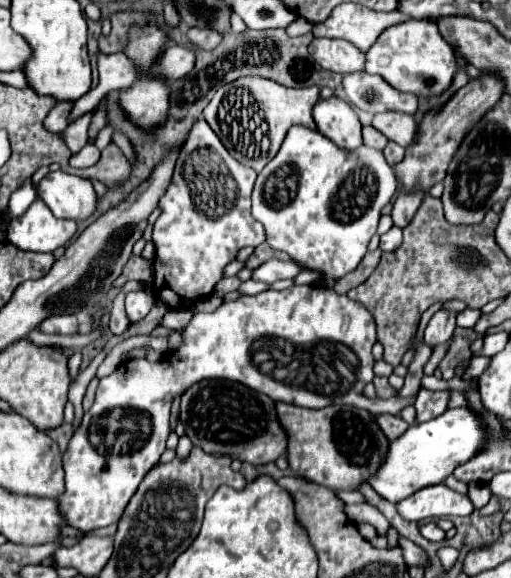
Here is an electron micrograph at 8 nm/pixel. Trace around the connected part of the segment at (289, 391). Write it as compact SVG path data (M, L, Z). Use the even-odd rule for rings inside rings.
M293 285L289 289L283 289L283 291L263 291L259 295L253 295L253 297L239 297L235 301L227 301L223 303L221 307L217 307L213 313L197 313L193 315L193 319L189 321L189 325L181 331L181 337L183 337L183 343L179 349L167 353L163 359L151 363L147 359L129 359L129 361L123 361L111 375L103 377L99 381L99 387L97 387L97 395L95 395L95 403L93 407L83 415L83 421L79 425L79 429L75 431L75 435L71 437L69 441L69 447L67 451L63 453L63 469L65 469L65 493L61 497L57 497L63 513L67 513L67 523L79 531L91 531L91 529L99 529L99 527L109 527L113 523L117 523L121 519L121 513L123 509L127 507L129 499L133 497L133 493L137 491L141 479L145 477L145 473L159 463L159 457L161 453L165 451L165 441L167 441L167 435L171 431L169 427L169 419L171 419L171 401L175 397L181 397L191 385L195 385L197 381L203 381L203 379L229 379L229 381L237 381L237 383L243 383L243 385L249 385L251 389L257 389L259 393L265 393L269 397L273 397L273 401L283 401L283 403L291 403L291 405L299 405L299 407L309 407L309 409L323 409L327 405L353 405L353 407L359 407L359 409L367 409L369 413L377 415L377 413L391 413L391 415L397 415L403 407L415 403L415 399L367 399L363 395L363 387L373 381L373 365L375 365L375 359L371 355L371 347L373 343L377 341L377 333L375 333L375 319L373 315L363 307L359 305L357 301L351 301L347 295L339 295L335 293L333 289L321 289L317 285ZM127 407L135 409L135 411L141 411L141 417L131 417L127 415Z

